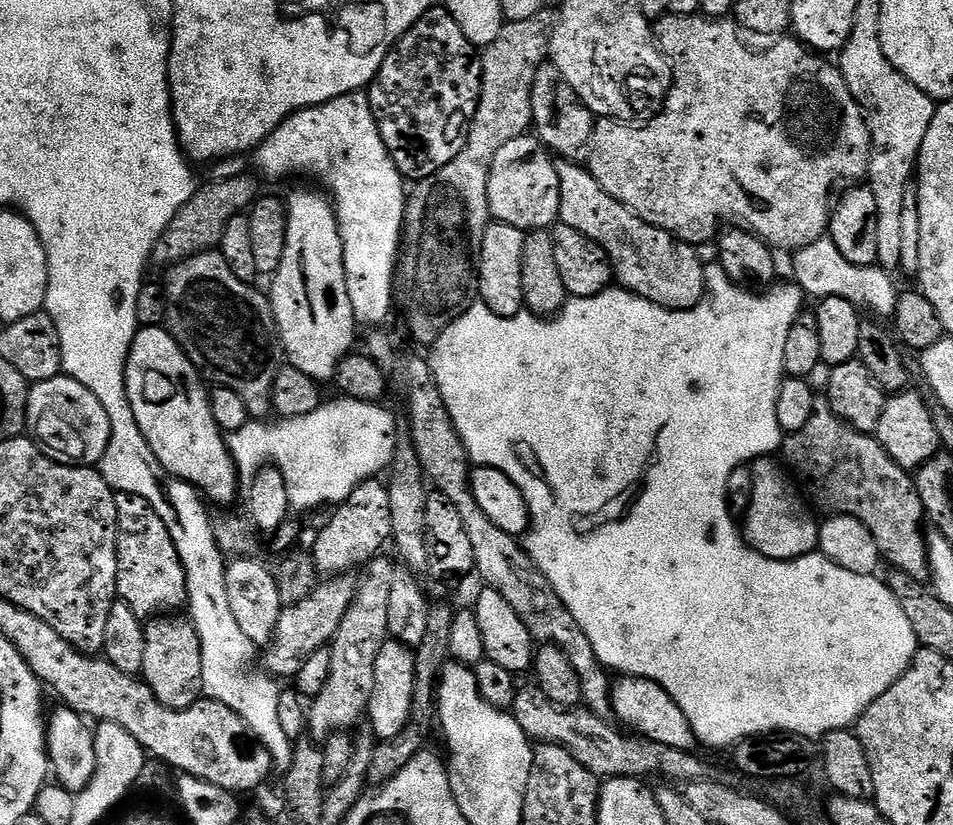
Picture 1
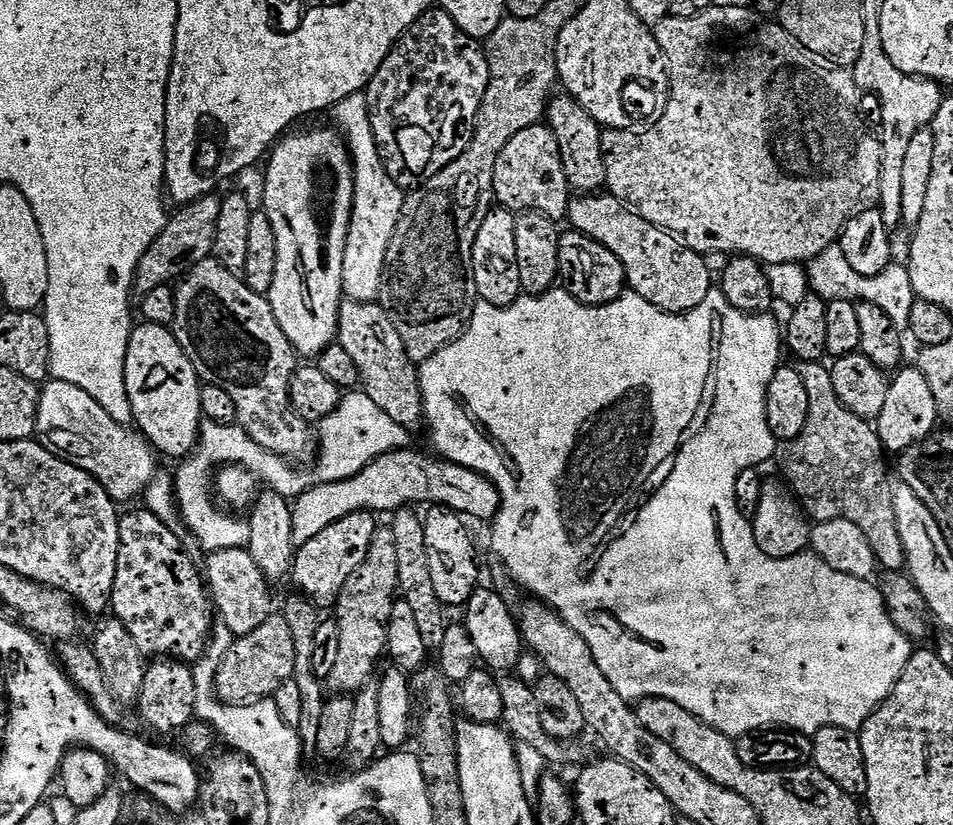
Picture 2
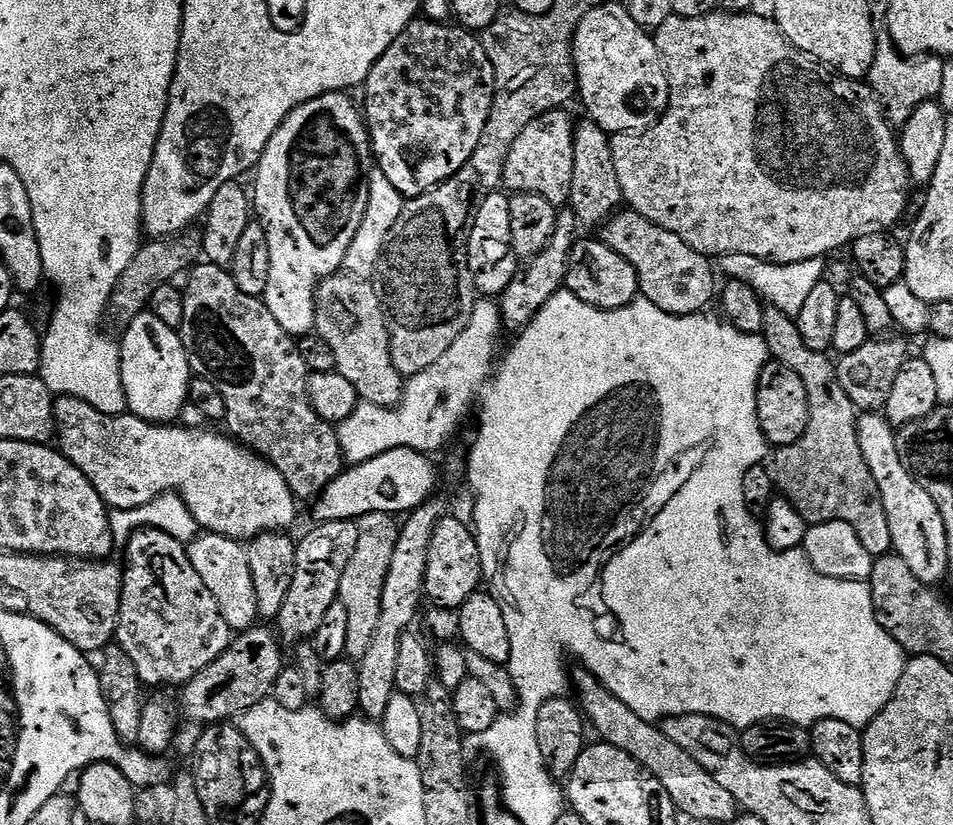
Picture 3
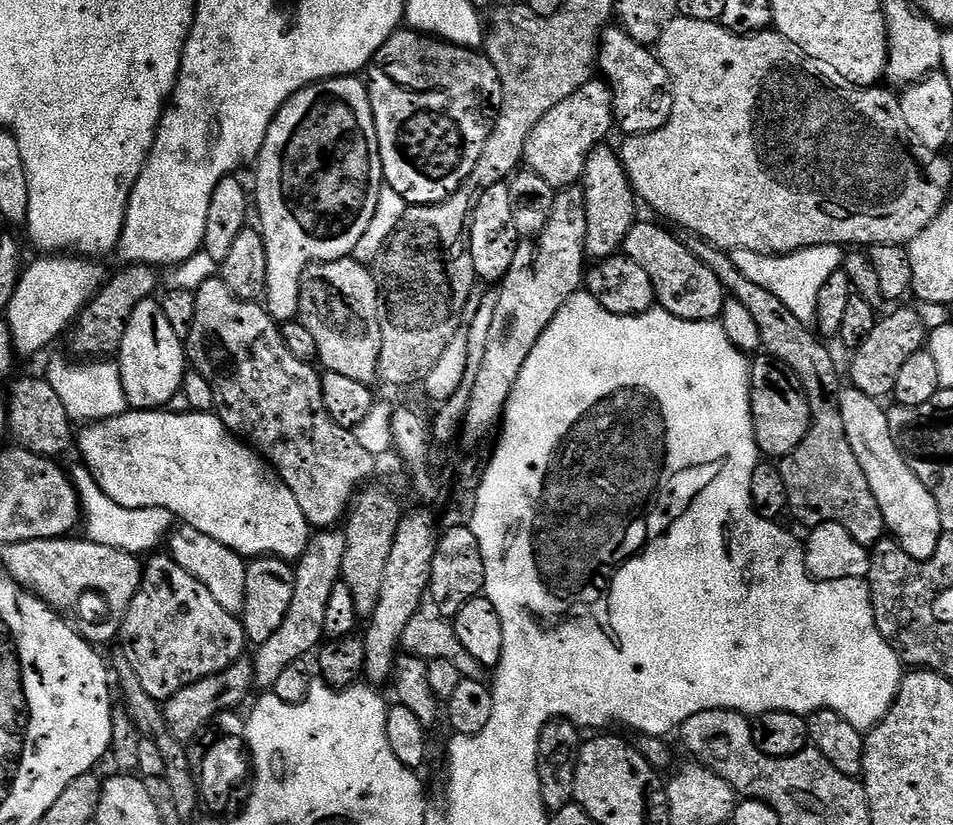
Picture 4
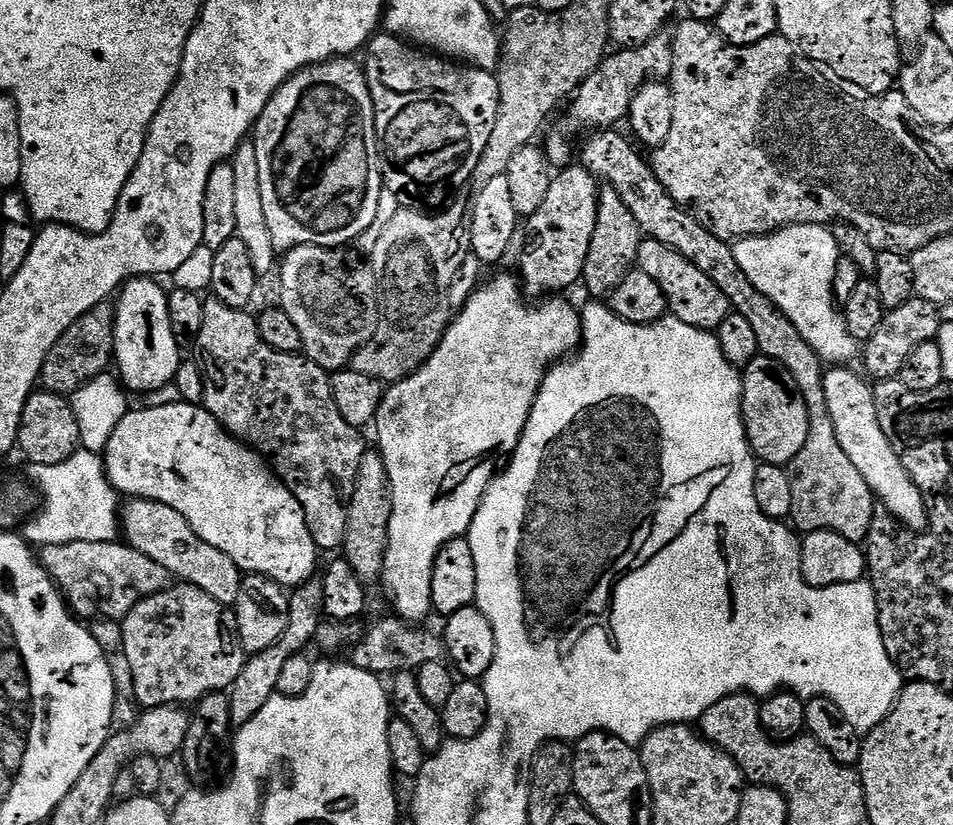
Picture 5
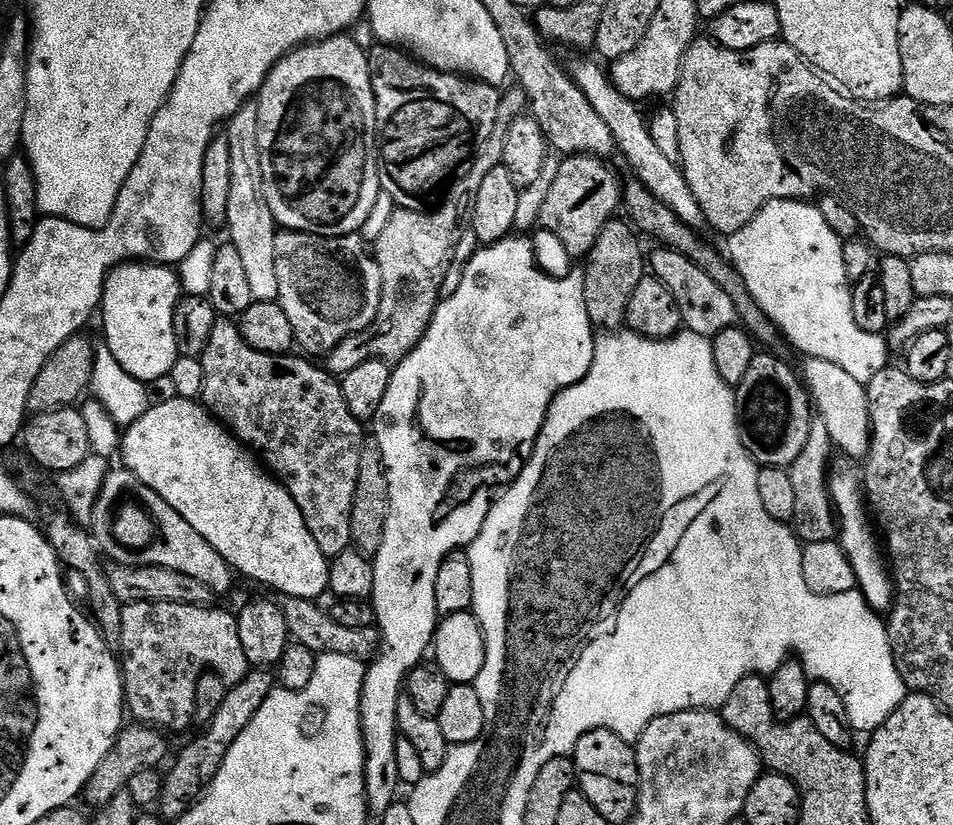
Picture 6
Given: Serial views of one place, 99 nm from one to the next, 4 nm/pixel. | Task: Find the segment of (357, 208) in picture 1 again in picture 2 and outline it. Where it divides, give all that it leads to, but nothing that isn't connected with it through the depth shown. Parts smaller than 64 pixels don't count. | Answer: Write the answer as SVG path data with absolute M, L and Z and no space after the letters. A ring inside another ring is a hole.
M364 92L350 94L350 98L342 98L335 108L331 109L330 116L333 116L335 127L339 129L345 140L348 142L348 152L352 155L352 165L356 181L354 182L354 206L350 218L350 230L346 238L346 254L342 258L342 286L345 297L358 302L379 301L382 290L382 270L386 266L386 250L392 248L394 230L398 226L398 218L402 214L402 206L406 195L405 189L399 188L390 178L386 170L384 160L380 157L380 151L374 138L374 130L370 126L370 110L368 109L368 98Z

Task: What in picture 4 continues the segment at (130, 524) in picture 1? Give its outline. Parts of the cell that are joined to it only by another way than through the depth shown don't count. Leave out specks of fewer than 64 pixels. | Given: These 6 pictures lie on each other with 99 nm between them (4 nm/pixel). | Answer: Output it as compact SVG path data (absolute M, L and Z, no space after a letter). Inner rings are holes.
M149 555L149 560L143 561L140 588L122 617L118 644L124 647L123 659L142 684L142 690L150 698L163 702L178 694L178 690L235 664L245 655L246 637L239 619L218 606L218 602L214 602L214 594L210 594L210 590L206 590L206 586L202 586L198 578L191 576L183 563L179 564L168 556L156 555Z

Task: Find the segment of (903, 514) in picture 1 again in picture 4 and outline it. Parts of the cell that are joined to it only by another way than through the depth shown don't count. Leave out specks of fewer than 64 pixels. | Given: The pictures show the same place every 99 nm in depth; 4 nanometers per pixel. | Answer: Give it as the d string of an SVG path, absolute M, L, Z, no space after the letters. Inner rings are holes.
M699 238L691 241L692 252L722 282L725 293L731 294L735 300L742 302L746 310L750 310L754 322L758 322L760 342L763 351L769 356L786 362L790 370L800 378L800 386L808 396L808 405L812 415L812 425L808 427L806 438L789 456L779 461L782 482L786 482L787 511L793 512L809 529L820 524L837 524L850 530L850 538L862 547L871 549L879 545L886 536L882 510L878 506L878 498L870 490L870 482L866 482L866 474L862 466L858 466L858 458L854 458L854 450L850 450L850 442L846 438L846 430L842 426L840 413L840 393L842 383L836 373L836 364L828 353L823 339L807 324L803 324L770 290L762 290L762 286L754 286L746 274L734 266L731 255L727 251L712 247L707 240Z

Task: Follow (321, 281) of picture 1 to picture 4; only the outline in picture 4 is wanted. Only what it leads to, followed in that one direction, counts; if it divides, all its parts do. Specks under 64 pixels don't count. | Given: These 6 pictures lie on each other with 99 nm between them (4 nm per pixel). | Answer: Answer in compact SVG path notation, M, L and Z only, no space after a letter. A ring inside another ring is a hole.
M359 75L355 76L335 76L333 80L320 80L316 84L307 84L302 90L298 90L298 94L294 94L282 106L282 110L278 110L278 114L270 122L266 138L262 142L262 150L259 156L254 161L254 169L256 168L256 196L254 192L254 208L260 211L260 224L258 223L259 231L264 237L264 245L266 246L266 307L268 313L271 314L273 320L277 322L295 321L300 311L300 276L305 272L311 264L322 264L325 260L342 260L351 257L355 253L358 241L362 239L362 234L366 234L366 226L370 226L370 218L374 218L374 210L378 206L378 188L377 185L372 185L372 180L377 182L383 181L384 171L382 170L382 162L380 161L380 151L378 150L378 138L376 137L376 127L374 126L374 114L370 106L370 98L368 97L368 85Z

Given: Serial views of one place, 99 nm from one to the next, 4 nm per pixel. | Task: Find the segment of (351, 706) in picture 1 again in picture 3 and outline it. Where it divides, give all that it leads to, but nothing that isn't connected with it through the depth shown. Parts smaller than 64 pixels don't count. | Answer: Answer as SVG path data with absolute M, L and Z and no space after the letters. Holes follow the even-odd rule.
M375 512L361 516L359 521L360 533L358 534L358 546L354 546L354 554L342 574L340 594L338 602L346 606L346 650L345 657L353 661L360 661L370 650L370 642L374 642L374 632L378 630L378 618L382 615L382 588L386 586L386 574L390 570L390 558L394 558L394 546L398 546L400 537L400 524L397 517L390 512Z

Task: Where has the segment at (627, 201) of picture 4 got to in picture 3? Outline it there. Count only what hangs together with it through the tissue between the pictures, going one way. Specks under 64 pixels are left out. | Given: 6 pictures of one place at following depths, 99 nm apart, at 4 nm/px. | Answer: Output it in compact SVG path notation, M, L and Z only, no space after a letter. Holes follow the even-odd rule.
M581 119L574 127L574 182L568 199L571 212L581 225L599 229L624 204L622 185L614 171L612 136L603 132L592 120Z

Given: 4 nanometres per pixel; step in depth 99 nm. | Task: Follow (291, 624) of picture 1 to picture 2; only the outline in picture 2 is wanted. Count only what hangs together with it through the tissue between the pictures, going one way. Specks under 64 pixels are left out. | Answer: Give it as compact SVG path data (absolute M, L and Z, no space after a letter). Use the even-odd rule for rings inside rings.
M269 614L266 622L258 626L258 630L250 630L250 634L233 639L232 644L223 653L220 665L216 668L214 692L225 704L247 704L275 697L278 686L284 680L291 680L294 674L296 659L294 658L294 634L290 634L290 626L284 621L283 615Z

